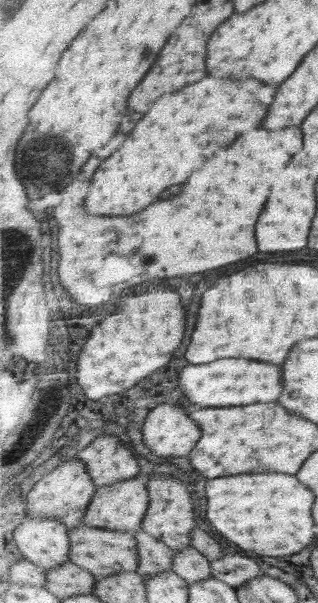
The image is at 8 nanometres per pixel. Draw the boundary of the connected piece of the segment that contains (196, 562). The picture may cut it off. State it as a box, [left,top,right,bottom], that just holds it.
[173,546,214,583]

